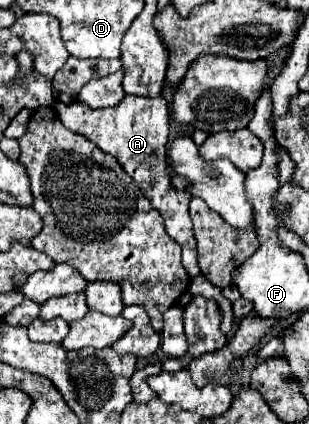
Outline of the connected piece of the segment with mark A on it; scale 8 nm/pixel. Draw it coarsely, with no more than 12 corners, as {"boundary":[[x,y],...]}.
{"boundary":[[127,95],[117,107],[55,103],[139,183],[199,275],[187,189],[167,171],[169,103]]}

